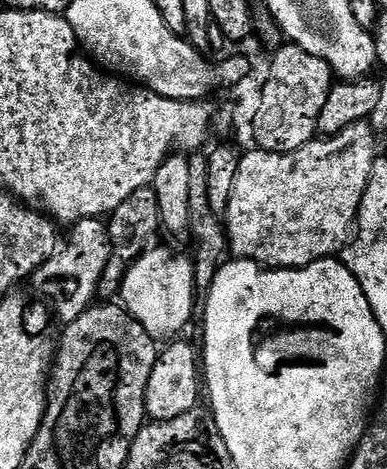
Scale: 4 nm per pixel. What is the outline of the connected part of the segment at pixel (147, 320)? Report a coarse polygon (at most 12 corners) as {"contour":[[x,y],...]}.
{"contour":[[167,246],[127,267],[121,305],[175,340],[195,310],[194,264]]}

